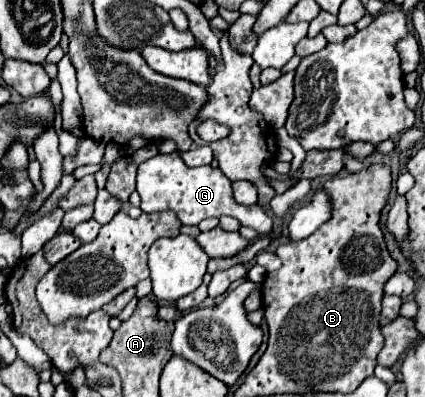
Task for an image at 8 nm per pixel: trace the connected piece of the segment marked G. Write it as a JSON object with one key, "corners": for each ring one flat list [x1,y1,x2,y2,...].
{"corners":[[158,153,148,161,138,165,138,187,136,191,142,197,140,209,144,213,154,211,174,211,184,225,198,225,206,217,230,215,242,225,256,229,258,233,272,233,272,219,260,205,244,207,232,199,232,181,222,175,220,169,210,165,188,167,180,153]]}

